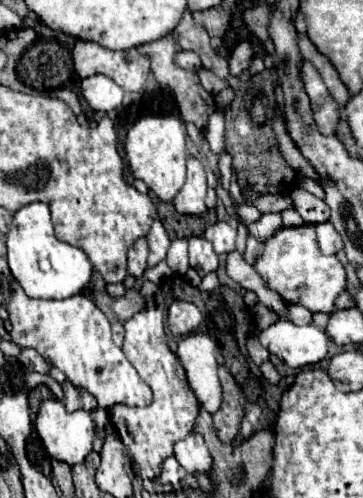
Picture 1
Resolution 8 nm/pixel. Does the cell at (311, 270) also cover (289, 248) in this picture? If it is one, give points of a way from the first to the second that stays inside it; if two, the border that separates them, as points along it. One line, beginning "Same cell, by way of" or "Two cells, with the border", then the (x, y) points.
Same cell, by way of (304, 258)

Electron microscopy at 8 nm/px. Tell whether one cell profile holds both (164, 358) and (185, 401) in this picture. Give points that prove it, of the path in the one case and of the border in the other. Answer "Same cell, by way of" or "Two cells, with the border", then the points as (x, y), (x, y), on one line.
Same cell, by way of (170, 380)

